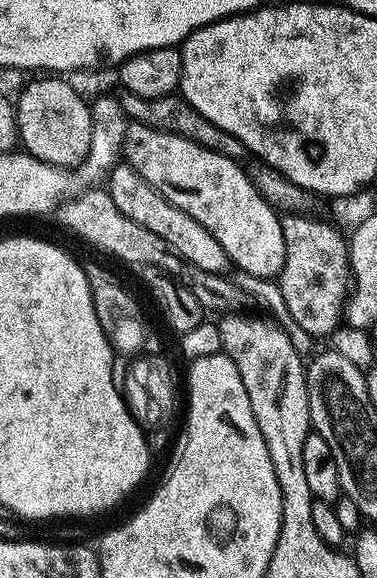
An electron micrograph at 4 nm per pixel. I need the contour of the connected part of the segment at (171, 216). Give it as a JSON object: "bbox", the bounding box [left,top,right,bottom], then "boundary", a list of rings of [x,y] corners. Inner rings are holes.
{"bbox":[105,163,232,274],"boundary":[[[116,163],[105,178],[105,188],[113,203],[117,203],[117,208],[123,214],[129,215],[133,223],[141,223],[145,231],[153,231],[153,235],[161,235],[161,239],[165,239],[168,250],[180,253],[189,263],[197,264],[207,272],[226,274],[232,268],[225,247],[221,247],[221,243],[217,243],[217,239],[213,239],[213,235],[209,235],[209,231],[205,231],[205,227],[201,227],[201,223],[193,219],[193,215],[185,215],[181,207],[169,203],[169,199],[160,195],[148,181],[141,179],[141,175],[137,175],[132,165]]]}

